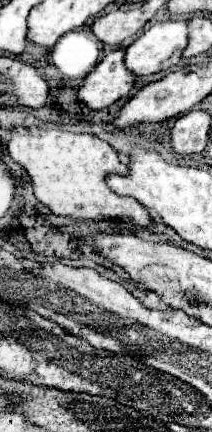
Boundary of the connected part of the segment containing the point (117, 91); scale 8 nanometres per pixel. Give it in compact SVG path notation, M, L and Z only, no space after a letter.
M124 50L108 52L102 62L86 76L78 88L78 100L94 110L106 108L130 94L136 84L136 74L124 66Z

